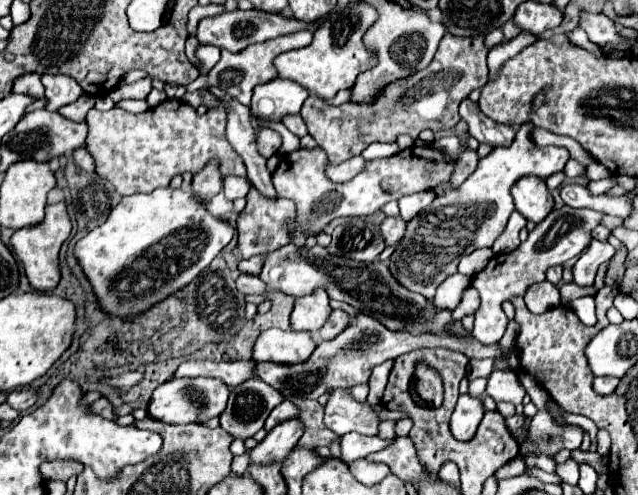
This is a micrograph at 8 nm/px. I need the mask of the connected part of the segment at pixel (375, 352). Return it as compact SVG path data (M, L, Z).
M358 313L352 323L340 333L336 335L332 341L324 341L320 343L314 353L310 355L308 361L304 361L302 365L278 365L278 363L258 363L258 377L262 381L266 381L268 385L272 385L274 389L278 389L280 393L284 393L284 397L298 397L298 399L318 399L320 395L324 395L330 389L350 389L354 385L360 383L368 383L372 369L388 359L400 357L402 353L410 353L414 349L420 347L448 347L454 351L462 351L466 353L470 359L474 357L492 357L496 359L500 355L498 345L482 345L476 339L456 339L456 337L434 337L430 333L424 333L424 337L410 337L410 333L394 333L388 331L380 321Z

